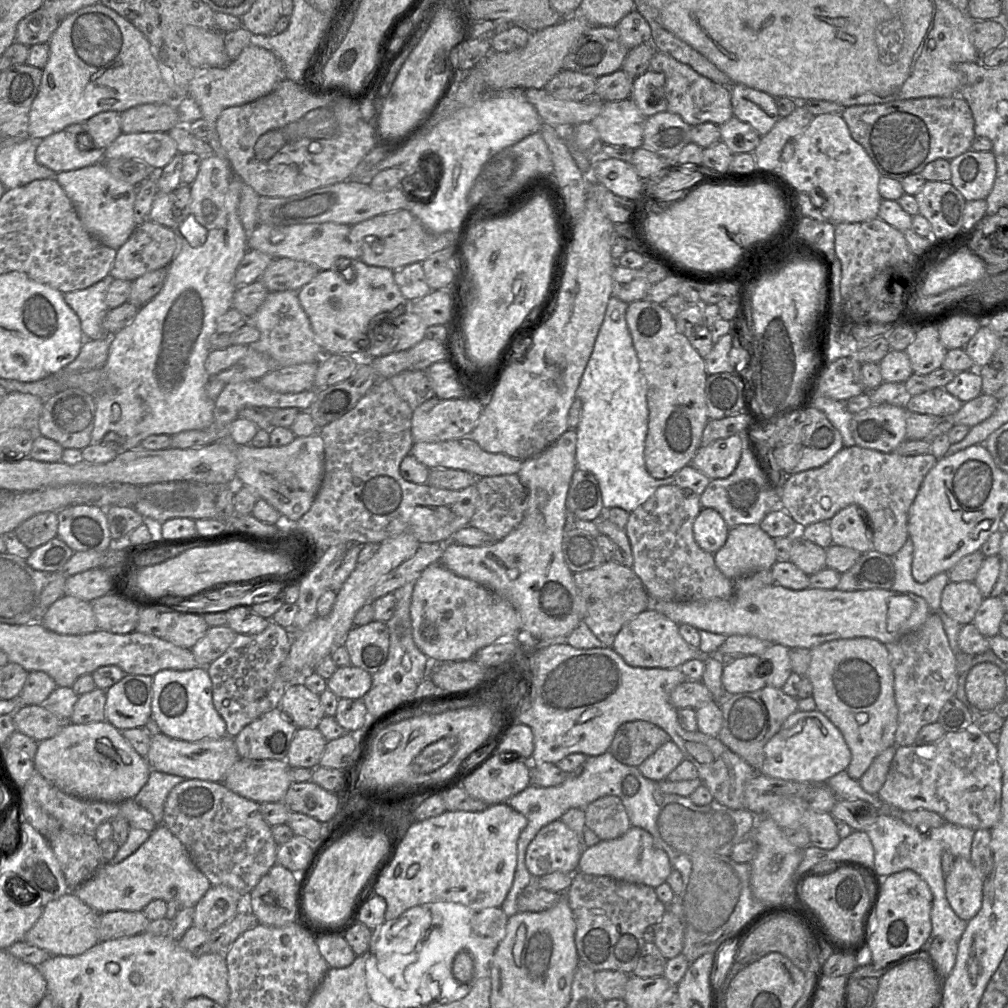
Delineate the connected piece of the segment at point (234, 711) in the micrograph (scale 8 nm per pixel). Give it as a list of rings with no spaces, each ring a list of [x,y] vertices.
[[[271,620],[259,634],[237,634],[226,652],[206,667],[212,682],[213,705],[226,723],[228,736],[235,738],[245,726],[279,707],[287,687],[279,668],[288,656],[291,641],[291,631]]]

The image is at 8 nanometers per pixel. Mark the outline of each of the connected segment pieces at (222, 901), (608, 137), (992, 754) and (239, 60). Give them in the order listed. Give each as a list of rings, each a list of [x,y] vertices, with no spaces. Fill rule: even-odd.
[[[225,885],[211,886],[194,906],[193,926],[213,932],[238,913],[241,898],[234,889]]]
[[[630,98],[604,102],[601,111],[590,123],[602,142],[636,150],[643,145],[643,131],[647,118]]]
[[[974,725],[961,731],[946,732],[937,742],[896,746],[886,780],[878,792],[885,804],[901,811],[926,809],[941,815],[946,822],[973,830],[991,829],[999,820],[1002,799],[1002,768],[998,748],[988,735]]]
[[[250,44],[226,66],[199,73],[189,83],[188,96],[199,106],[202,118],[216,124],[225,108],[253,102],[272,92],[284,79],[287,79],[284,68],[274,53],[261,46]]]

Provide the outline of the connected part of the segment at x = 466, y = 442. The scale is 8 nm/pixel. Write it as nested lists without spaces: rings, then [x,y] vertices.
[[[467,437],[440,442],[416,442],[413,444],[410,454],[429,469],[459,469],[474,474],[478,478],[517,474],[523,462],[502,453],[486,452],[475,441]]]

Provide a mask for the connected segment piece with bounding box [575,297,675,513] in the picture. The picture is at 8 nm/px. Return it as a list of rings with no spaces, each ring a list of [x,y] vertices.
[[[616,297],[608,301],[593,352],[576,391],[582,402],[582,416],[575,430],[577,468],[588,470],[596,477],[605,508],[619,507],[631,513],[660,486],[675,484],[675,479],[674,476],[655,479],[646,469],[647,383],[627,326],[627,307],[627,303]]]

